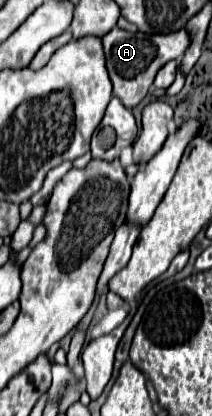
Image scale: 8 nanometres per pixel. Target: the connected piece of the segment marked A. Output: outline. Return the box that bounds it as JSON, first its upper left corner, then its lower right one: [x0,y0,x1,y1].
[102,28,190,110]

